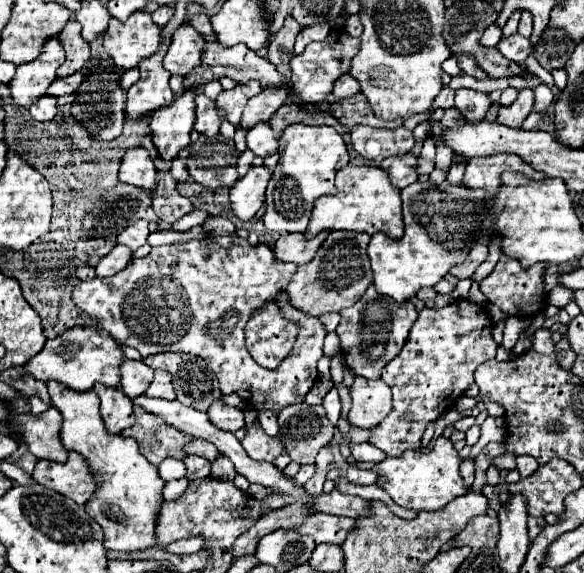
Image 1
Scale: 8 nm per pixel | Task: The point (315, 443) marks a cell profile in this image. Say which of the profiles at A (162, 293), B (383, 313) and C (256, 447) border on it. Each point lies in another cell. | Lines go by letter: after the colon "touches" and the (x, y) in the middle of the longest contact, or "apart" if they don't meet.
A: touches (289, 405)
B: apart
C: touches (282, 442)

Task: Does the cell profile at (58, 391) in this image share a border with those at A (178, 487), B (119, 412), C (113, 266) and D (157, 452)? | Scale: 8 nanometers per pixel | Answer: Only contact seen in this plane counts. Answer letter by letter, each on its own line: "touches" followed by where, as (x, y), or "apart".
A: touches (161, 491)
B: touches (101, 414)
C: apart
D: touches (139, 449)

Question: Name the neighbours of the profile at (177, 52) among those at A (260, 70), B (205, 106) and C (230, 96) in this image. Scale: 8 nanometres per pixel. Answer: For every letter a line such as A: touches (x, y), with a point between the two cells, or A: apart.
A: touches (200, 61)
B: apart
C: apart

